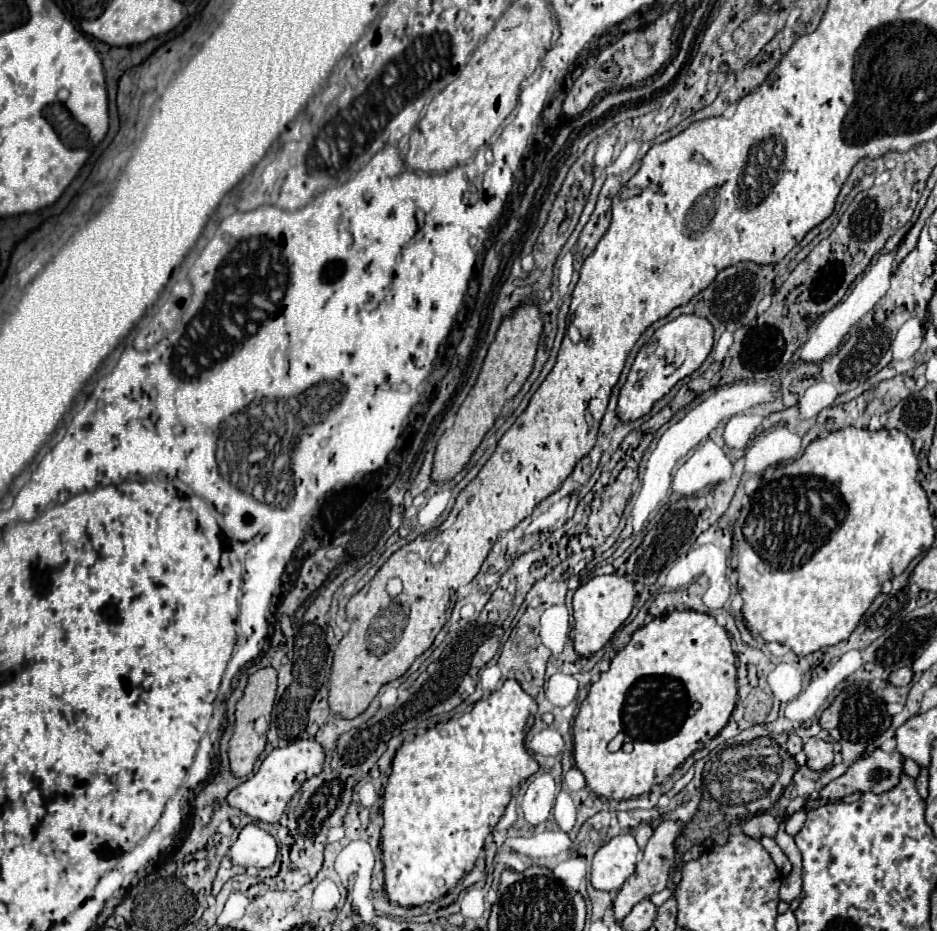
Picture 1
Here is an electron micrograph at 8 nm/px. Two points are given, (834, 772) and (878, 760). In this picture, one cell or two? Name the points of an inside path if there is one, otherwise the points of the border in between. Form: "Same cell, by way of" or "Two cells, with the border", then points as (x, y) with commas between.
Two cells, with the border (816, 793), (826, 784), (844, 774), (856, 760), (863, 757), (868, 751)

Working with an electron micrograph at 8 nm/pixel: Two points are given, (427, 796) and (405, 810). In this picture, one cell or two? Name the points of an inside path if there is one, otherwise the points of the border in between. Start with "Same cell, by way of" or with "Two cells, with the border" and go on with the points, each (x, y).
Same cell, by way of (409, 818)

